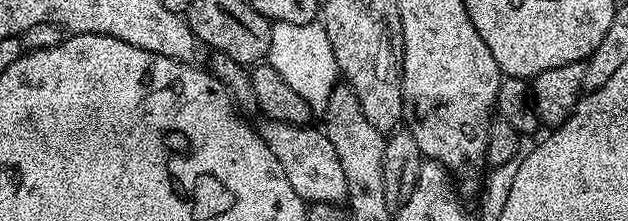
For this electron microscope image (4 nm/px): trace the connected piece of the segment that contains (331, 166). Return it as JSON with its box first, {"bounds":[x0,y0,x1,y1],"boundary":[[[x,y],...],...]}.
{"bounds":[258,119,348,204],"boundary":[[[268,119],[264,124],[259,124],[258,130],[270,153],[278,157],[278,165],[286,172],[286,178],[302,197],[305,204],[335,203],[343,204],[348,199],[348,186],[346,173],[342,173],[342,165],[338,162],[338,153],[334,153],[334,145],[330,145],[328,136],[323,130],[312,128],[312,125],[299,127],[293,123],[283,123]]]}

